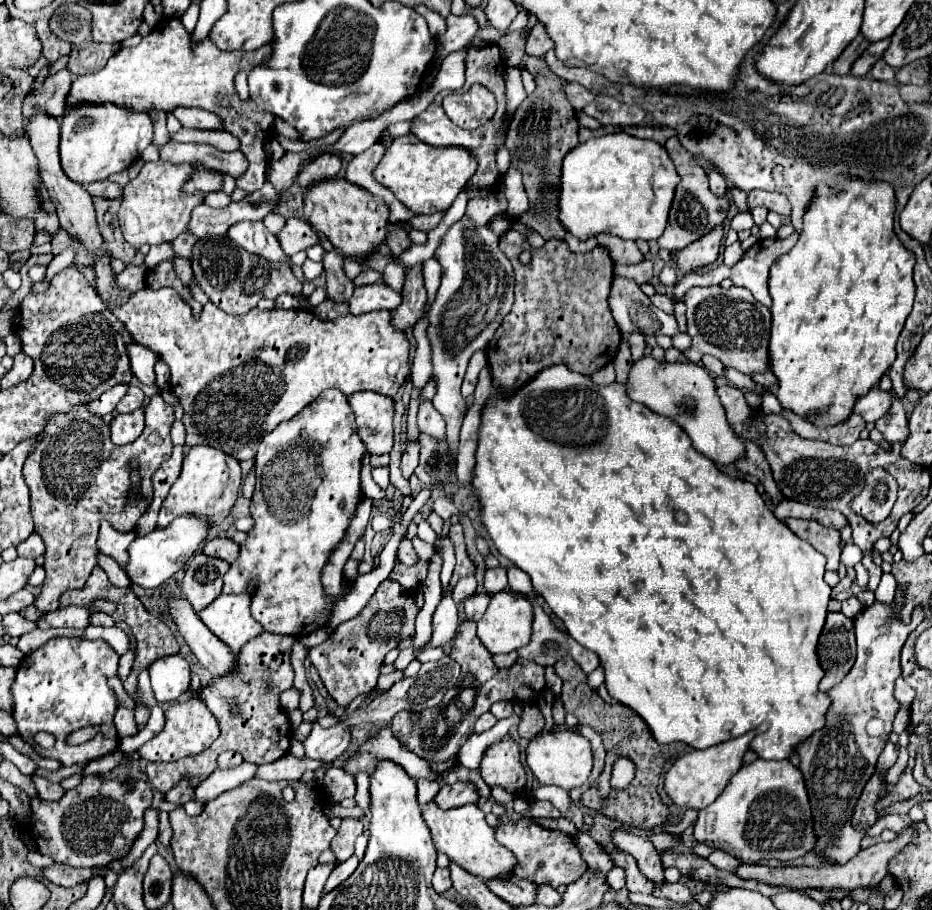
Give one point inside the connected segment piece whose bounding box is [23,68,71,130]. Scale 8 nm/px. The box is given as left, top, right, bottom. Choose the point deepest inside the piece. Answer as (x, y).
(50, 99)

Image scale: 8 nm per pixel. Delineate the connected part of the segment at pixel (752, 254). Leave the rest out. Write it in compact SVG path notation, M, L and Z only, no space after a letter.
M793 232L789 238L769 238L759 240L755 246L751 246L743 258L729 270L729 278L735 286L751 290L755 300L759 300L763 306L771 306L771 296L767 290L769 280L769 268L775 262L777 256L789 252L793 244L797 242L799 232Z

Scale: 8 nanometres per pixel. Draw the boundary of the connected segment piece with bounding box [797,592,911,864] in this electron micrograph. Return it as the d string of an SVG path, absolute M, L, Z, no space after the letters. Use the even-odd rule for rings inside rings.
M897 592L893 604L885 606L875 602L855 618L857 660L851 672L827 692L833 700L827 710L827 726L797 748L801 760L799 770L805 778L815 832L819 836L815 854L829 858L835 864L849 862L861 850L859 842L865 834L851 826L851 814L863 786L875 772L877 758L885 748L899 708L899 702L893 698L893 684L901 674L899 654L911 632L909 626L893 618L899 610L899 600L903 600L903 596Z

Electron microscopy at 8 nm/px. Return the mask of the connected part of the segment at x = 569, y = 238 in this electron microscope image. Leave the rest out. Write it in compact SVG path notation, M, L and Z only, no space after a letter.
M570 232L565 233L565 241L572 252L587 252L598 245L596 238L589 238L586 241L581 241L575 238Z

